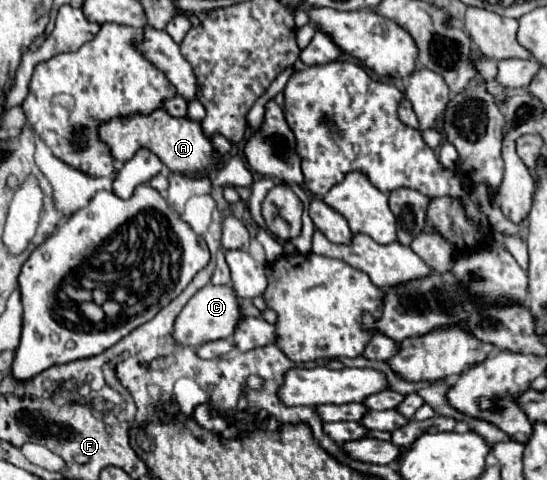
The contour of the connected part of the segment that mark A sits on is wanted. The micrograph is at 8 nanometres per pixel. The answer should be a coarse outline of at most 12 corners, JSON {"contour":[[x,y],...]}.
{"contour":[[166,110],[100,126],[118,168],[150,148],[182,176],[222,162],[198,122]]}

